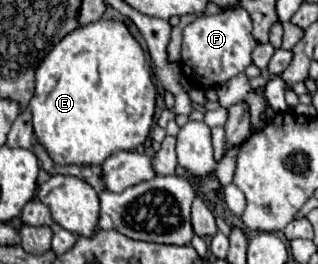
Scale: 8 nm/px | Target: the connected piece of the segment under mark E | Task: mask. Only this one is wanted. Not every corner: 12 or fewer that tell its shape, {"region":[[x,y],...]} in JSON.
{"region":[[122,22],[36,70],[36,140],[64,164],[144,144],[157,91]]}

